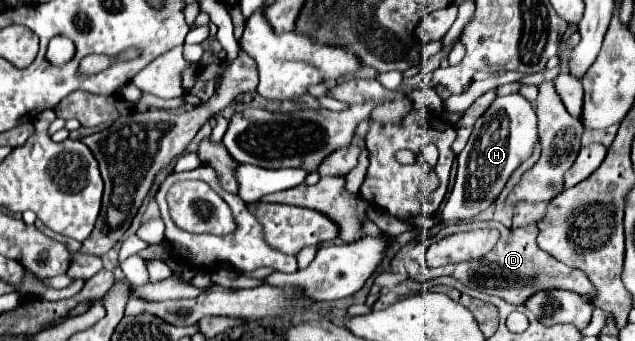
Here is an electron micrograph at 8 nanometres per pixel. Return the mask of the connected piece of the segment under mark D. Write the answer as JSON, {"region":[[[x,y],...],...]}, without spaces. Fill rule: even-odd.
{"region":[[[494,222],[494,228],[500,232],[500,240],[490,250],[482,260],[472,260],[472,262],[462,262],[462,264],[448,264],[442,268],[434,268],[430,274],[432,278],[436,276],[452,276],[458,282],[462,282],[468,288],[476,288],[480,292],[486,292],[490,296],[498,296],[510,304],[524,304],[534,292],[538,290],[552,290],[552,288],[564,288],[582,294],[584,298],[590,300],[590,294],[594,292],[594,286],[586,278],[584,272],[576,268],[568,268],[566,264],[554,260],[548,252],[540,250],[536,244],[536,234],[538,228],[536,224],[530,224],[526,228],[504,228],[502,224]]]}

